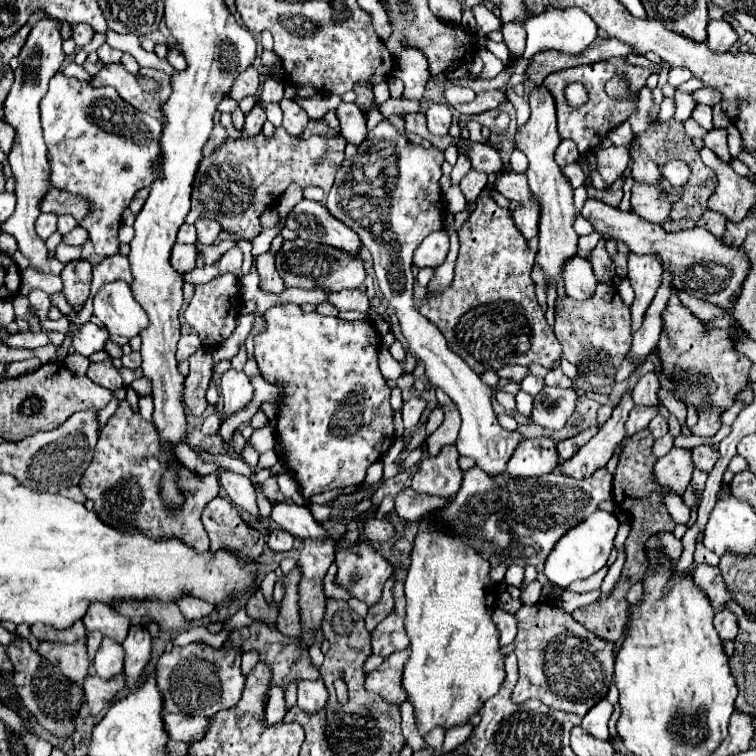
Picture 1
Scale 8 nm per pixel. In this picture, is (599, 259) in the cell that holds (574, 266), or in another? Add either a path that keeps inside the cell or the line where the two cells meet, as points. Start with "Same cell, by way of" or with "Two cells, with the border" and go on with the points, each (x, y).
Two cells, with the border (588, 260), (592, 265), (593, 273), (594, 276), (597, 278), (597, 281)

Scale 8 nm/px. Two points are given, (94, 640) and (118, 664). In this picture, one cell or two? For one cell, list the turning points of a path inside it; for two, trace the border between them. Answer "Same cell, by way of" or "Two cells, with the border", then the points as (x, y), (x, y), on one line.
Two cells, with the border (96, 675), (94, 658), (104, 638)

